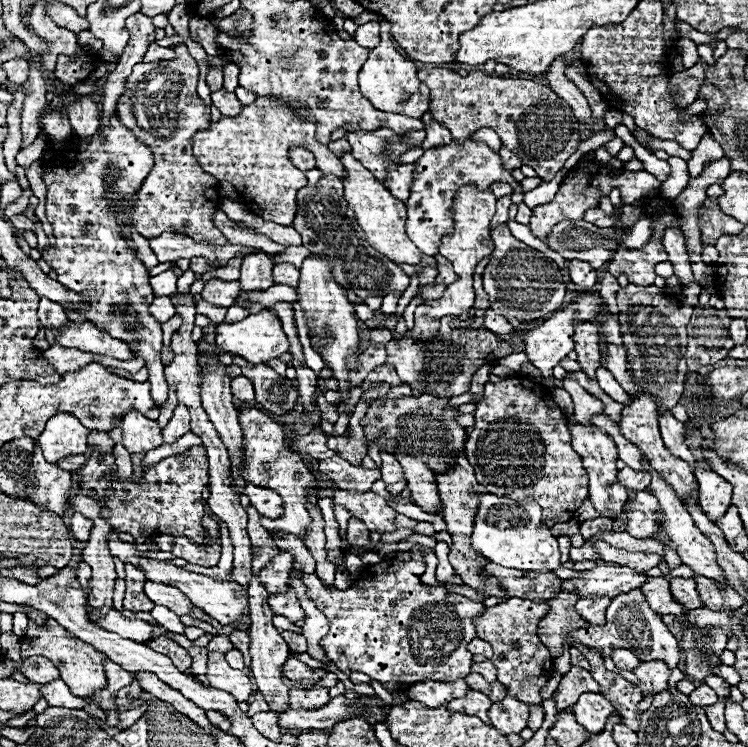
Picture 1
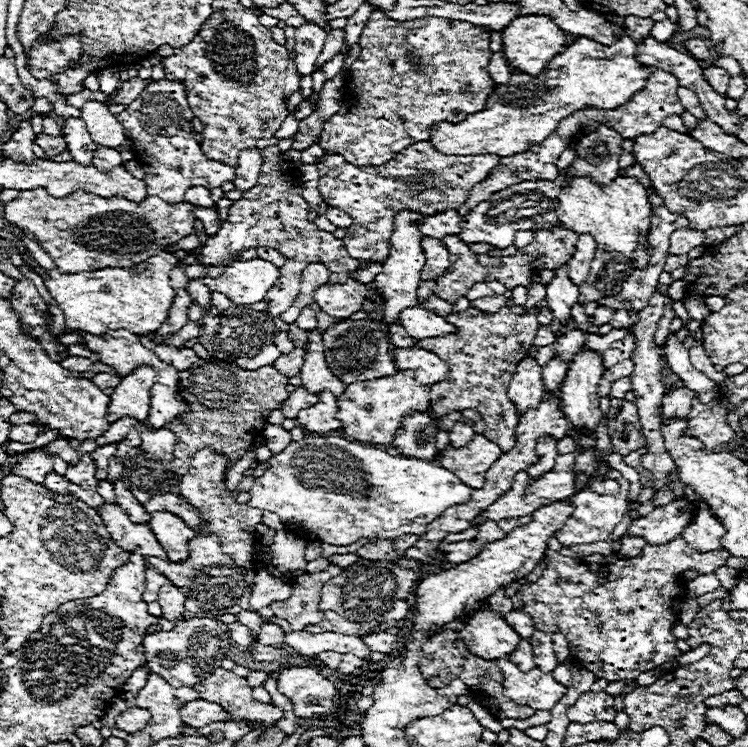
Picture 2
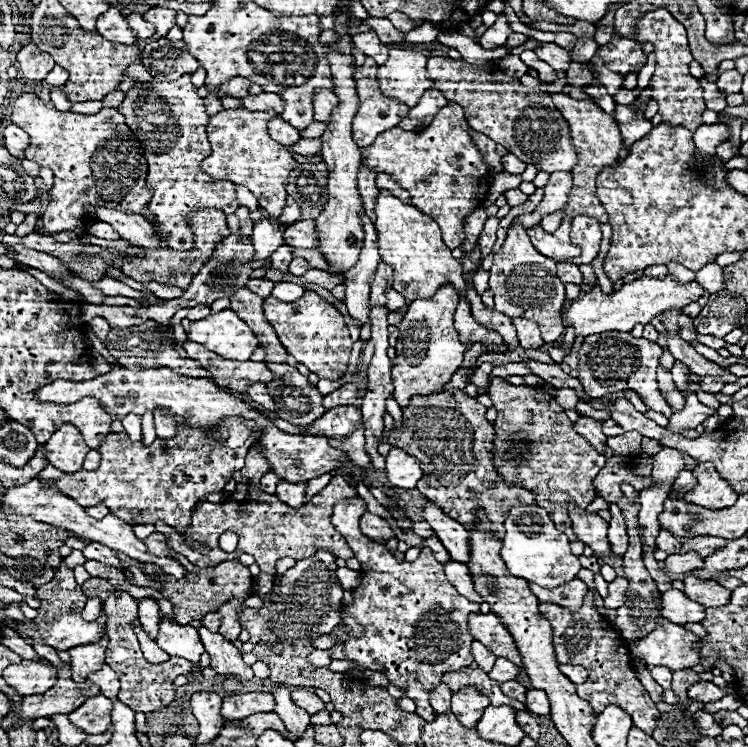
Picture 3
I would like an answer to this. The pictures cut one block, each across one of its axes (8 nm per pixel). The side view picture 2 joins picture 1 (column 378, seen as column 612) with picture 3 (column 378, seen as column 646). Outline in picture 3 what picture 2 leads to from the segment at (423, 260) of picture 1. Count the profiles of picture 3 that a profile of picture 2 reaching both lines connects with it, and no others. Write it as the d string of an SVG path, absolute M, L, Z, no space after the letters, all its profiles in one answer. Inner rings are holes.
M380 190L374 212L380 254L382 260L394 268L392 288L396 292L400 292L406 300L416 300L434 296L436 290L446 284L452 284L458 292L466 290L466 282L462 278L462 264L450 254L452 250L442 242L438 224L434 224L430 216L418 212L414 206L400 202L386 190Z

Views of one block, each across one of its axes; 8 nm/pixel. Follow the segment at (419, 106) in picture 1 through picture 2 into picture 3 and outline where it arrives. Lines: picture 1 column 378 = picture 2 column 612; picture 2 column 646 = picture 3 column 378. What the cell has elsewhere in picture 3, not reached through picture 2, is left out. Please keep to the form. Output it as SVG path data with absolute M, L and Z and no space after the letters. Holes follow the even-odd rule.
M392 48L388 62L378 68L378 82L384 96L414 108L422 98L422 92L434 86L426 72L426 60L428 58L422 52Z

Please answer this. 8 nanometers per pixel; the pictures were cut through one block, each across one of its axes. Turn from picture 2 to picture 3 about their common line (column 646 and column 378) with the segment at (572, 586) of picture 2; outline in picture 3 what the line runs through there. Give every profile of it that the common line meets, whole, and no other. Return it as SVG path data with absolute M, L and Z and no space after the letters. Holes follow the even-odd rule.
M352 498L352 500L338 500L334 504L332 512L332 524L342 532L350 548L354 550L356 558L362 564L362 584L354 592L354 602L348 610L342 608L342 616L352 616L364 626L364 636L362 638L346 638L344 624L340 624L332 636L342 636L342 640L332 648L332 658L334 660L352 660L362 664L368 670L378 670L388 676L388 680L394 686L400 686L408 698L416 702L416 714L424 718L426 722L434 720L434 710L430 706L430 688L434 684L440 684L440 678L446 672L454 672L458 668L470 666L474 660L470 656L470 644L472 636L468 632L466 616L470 612L480 612L476 602L466 600L456 592L456 588L446 580L444 566L434 558L434 560L416 560L416 562L404 562L398 564L393 554L386 550L386 546L376 544L374 540L366 538L360 528L360 516L366 512L366 502L362 498Z

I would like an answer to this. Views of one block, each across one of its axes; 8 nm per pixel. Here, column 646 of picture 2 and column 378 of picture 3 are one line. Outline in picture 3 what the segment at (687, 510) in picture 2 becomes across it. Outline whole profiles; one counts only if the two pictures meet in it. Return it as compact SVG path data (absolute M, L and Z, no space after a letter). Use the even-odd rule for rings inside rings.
M366 512L360 518L360 530L370 538L370 540L378 540L378 542L388 542L390 538L394 538L394 530L392 526L382 518L376 516L372 512Z

